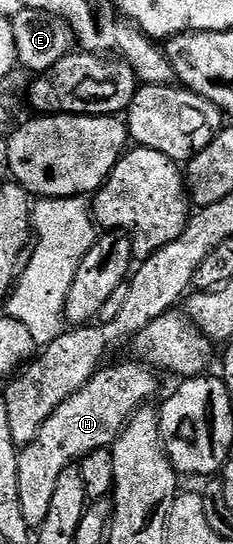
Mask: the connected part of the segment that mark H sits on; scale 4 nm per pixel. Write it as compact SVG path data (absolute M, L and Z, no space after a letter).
M131 360L100 368L86 387L70 395L70 399L62 402L58 411L42 423L36 438L20 449L18 492L22 499L22 516L28 525L38 527L46 519L58 475L90 451L109 448L119 439L120 432L128 426L136 410L151 402L148 400L156 393L157 374L139 360Z

